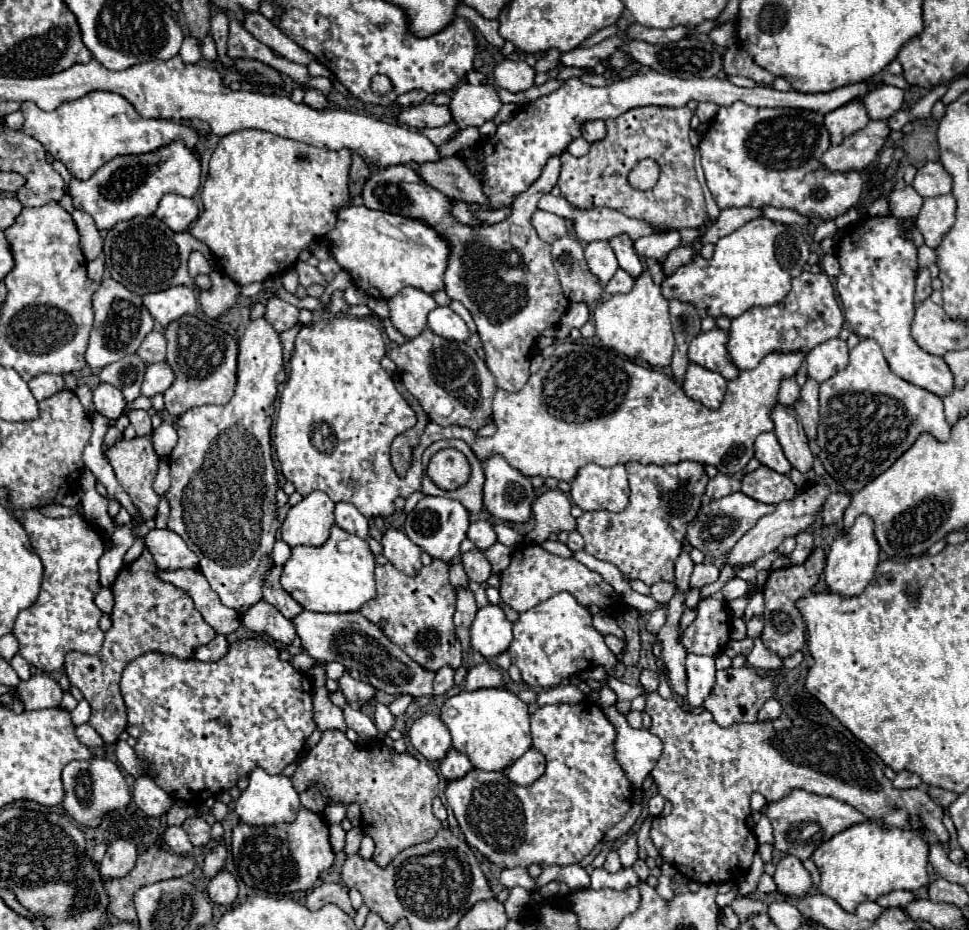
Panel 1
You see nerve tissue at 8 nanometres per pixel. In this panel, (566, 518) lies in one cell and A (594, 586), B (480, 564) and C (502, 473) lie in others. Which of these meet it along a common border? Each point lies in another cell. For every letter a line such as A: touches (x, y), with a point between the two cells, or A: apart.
A: touches (533, 544)
B: apart
C: touches (532, 503)

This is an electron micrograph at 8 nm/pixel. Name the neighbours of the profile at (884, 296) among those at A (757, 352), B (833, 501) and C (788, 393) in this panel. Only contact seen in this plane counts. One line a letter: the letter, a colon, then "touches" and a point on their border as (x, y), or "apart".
A: touches (839, 302)
B: apart
C: apart

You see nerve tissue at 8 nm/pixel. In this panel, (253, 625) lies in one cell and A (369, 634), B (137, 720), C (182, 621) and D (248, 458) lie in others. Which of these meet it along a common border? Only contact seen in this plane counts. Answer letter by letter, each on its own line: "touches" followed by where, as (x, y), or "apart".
A: touches (294, 627)
B: touches (271, 640)
C: apart
D: touches (250, 605)

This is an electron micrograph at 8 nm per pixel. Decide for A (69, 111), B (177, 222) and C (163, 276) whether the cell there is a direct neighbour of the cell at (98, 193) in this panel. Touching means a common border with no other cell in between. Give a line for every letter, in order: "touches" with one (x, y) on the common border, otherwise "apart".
A: touches (133, 154)
B: touches (169, 194)
C: touches (130, 218)

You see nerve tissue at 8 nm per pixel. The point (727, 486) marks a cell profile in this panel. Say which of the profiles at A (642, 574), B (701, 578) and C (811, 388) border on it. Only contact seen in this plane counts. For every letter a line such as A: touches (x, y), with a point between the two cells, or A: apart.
A: touches (705, 488)
B: apart
C: apart

